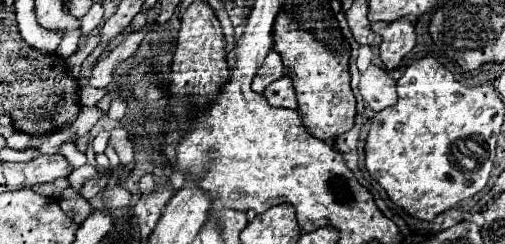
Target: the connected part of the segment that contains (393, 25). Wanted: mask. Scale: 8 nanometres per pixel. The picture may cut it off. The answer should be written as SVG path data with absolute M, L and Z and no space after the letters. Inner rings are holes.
M399 18L395 22L373 22L371 28L381 34L383 42L379 46L381 60L387 70L395 70L401 60L415 46L415 28L407 18Z

